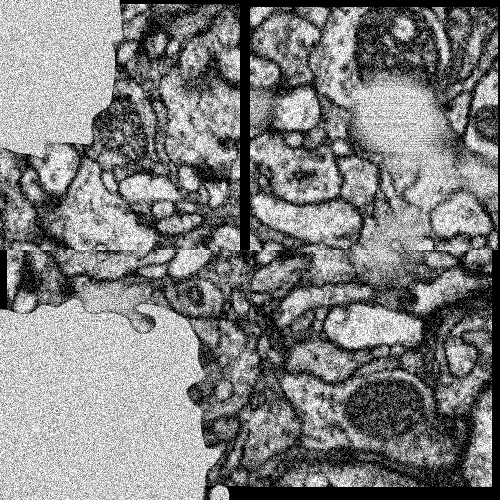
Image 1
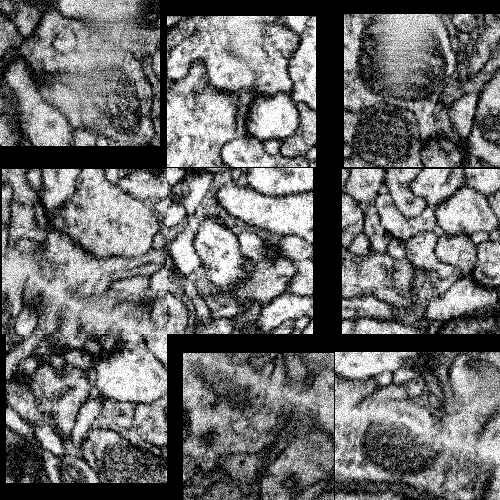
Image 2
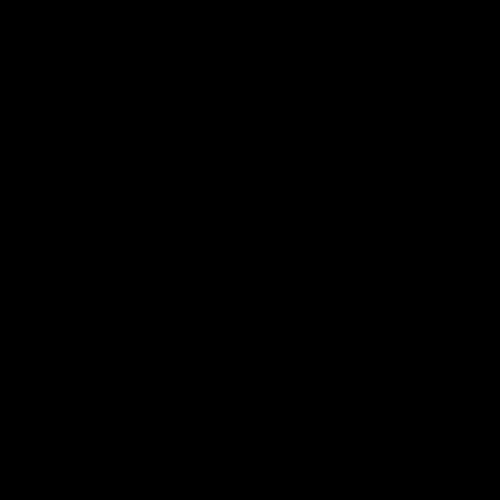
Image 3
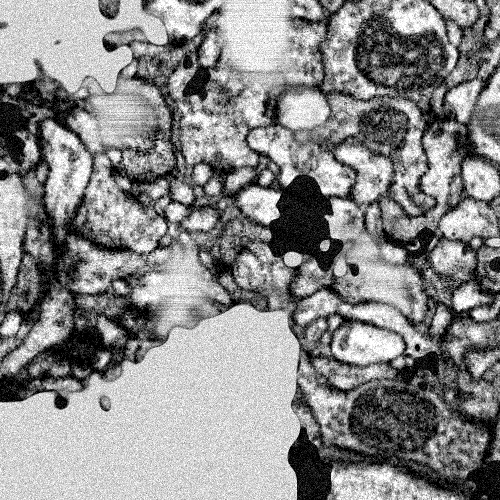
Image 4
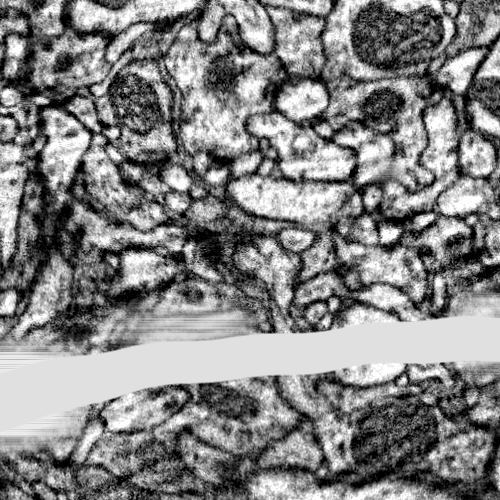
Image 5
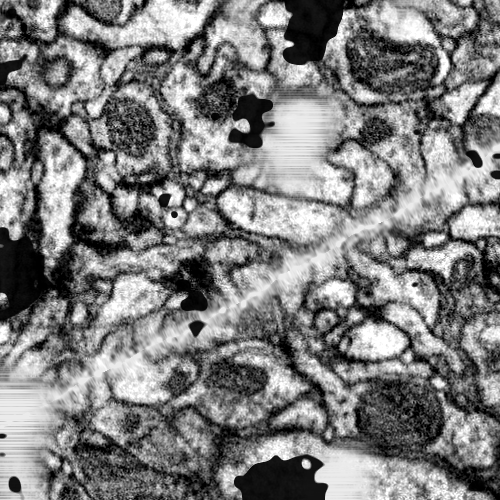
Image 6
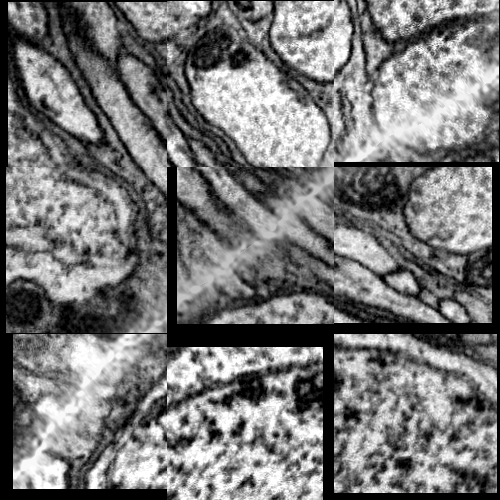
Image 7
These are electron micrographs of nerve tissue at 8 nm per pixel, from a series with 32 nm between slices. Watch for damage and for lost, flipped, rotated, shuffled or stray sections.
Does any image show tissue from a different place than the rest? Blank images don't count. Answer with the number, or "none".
7

